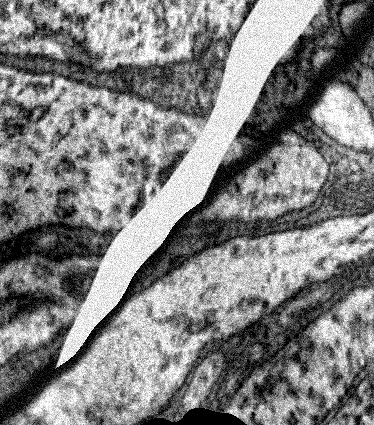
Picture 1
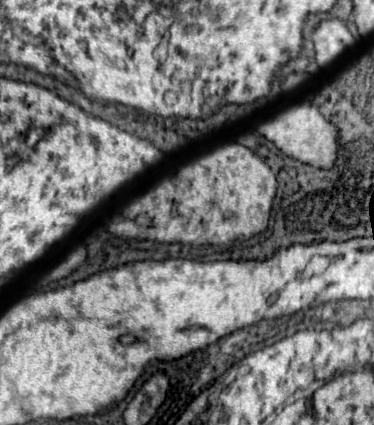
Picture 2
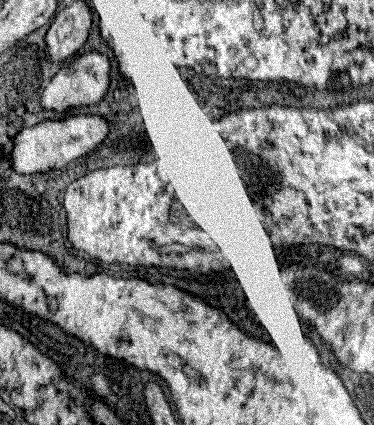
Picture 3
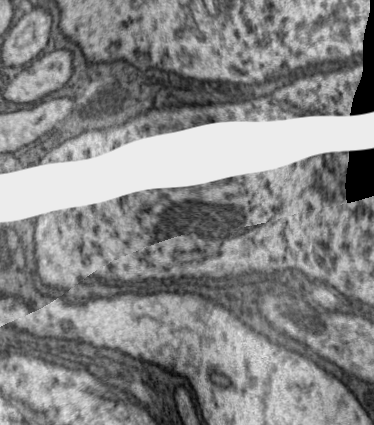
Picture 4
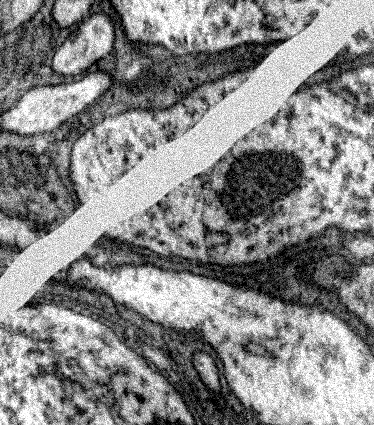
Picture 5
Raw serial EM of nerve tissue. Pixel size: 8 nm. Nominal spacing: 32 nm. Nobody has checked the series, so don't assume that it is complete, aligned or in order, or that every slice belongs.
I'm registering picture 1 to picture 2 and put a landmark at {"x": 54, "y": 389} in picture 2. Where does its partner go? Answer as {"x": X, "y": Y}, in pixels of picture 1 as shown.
{"x": 122, "y": 398}

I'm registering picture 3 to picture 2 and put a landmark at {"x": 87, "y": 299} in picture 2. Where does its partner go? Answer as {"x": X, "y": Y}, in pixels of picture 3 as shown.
{"x": 225, "y": 343}

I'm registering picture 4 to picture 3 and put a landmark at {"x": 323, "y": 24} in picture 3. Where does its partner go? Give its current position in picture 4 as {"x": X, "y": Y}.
{"x": 258, "y": 27}

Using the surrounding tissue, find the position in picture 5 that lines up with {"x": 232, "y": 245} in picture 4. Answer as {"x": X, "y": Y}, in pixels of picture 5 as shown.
{"x": 257, "y": 222}

